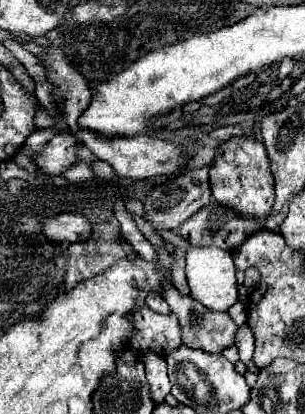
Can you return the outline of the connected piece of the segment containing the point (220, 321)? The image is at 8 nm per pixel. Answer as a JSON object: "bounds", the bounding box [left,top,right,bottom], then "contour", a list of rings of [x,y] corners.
{"bounds":[159,274,237,352],"contour":[[[165,274],[161,278],[159,286],[163,288],[163,298],[167,300],[171,312],[177,312],[177,316],[179,316],[185,346],[191,346],[191,348],[197,348],[197,350],[203,350],[203,352],[223,352],[223,348],[227,348],[235,342],[237,324],[229,318],[227,312],[225,314],[223,312],[211,312],[203,304],[195,302],[191,296],[183,296],[175,286],[171,286],[171,280]]]}

